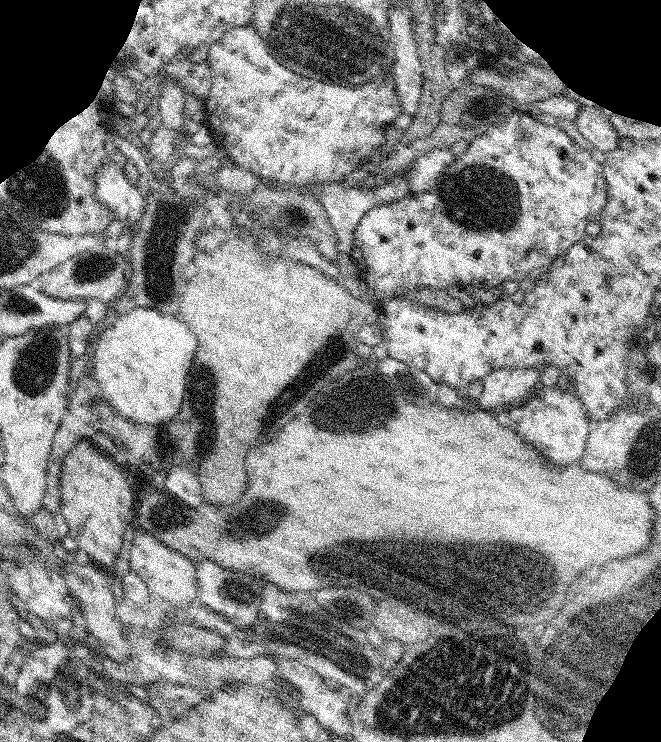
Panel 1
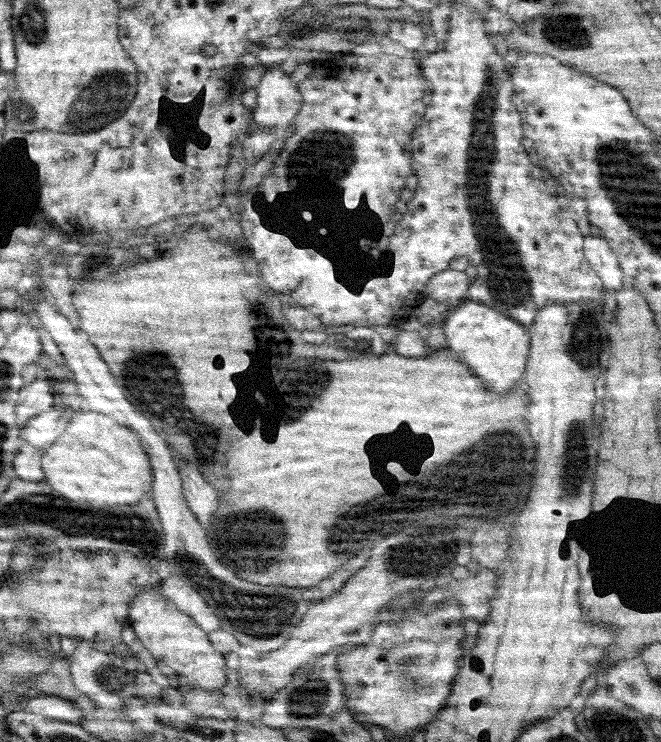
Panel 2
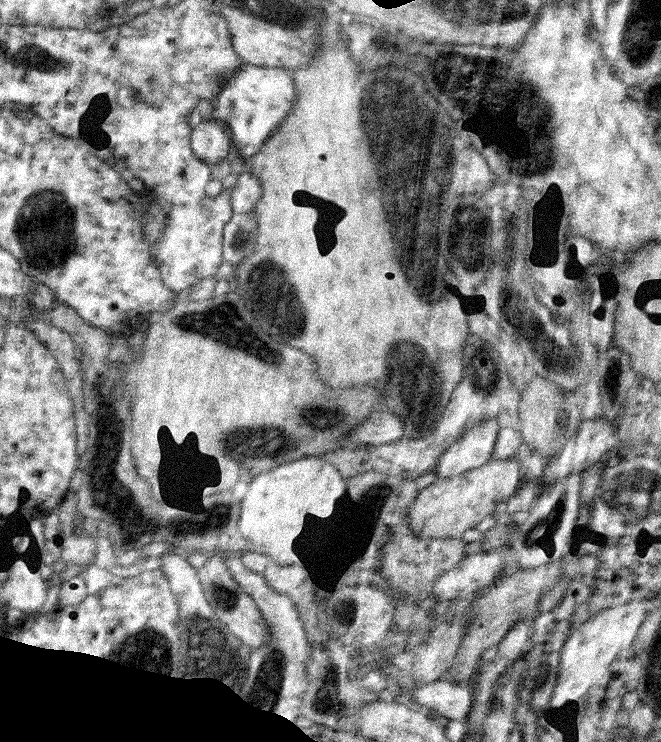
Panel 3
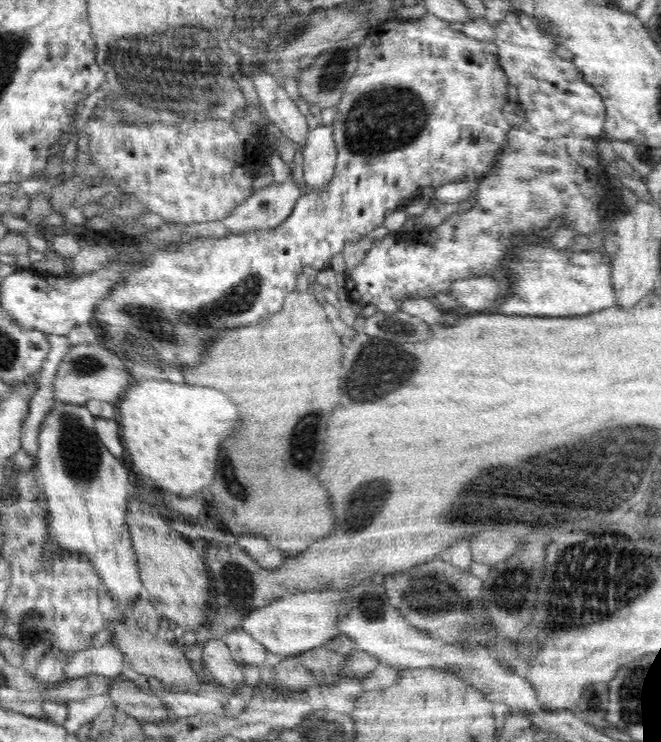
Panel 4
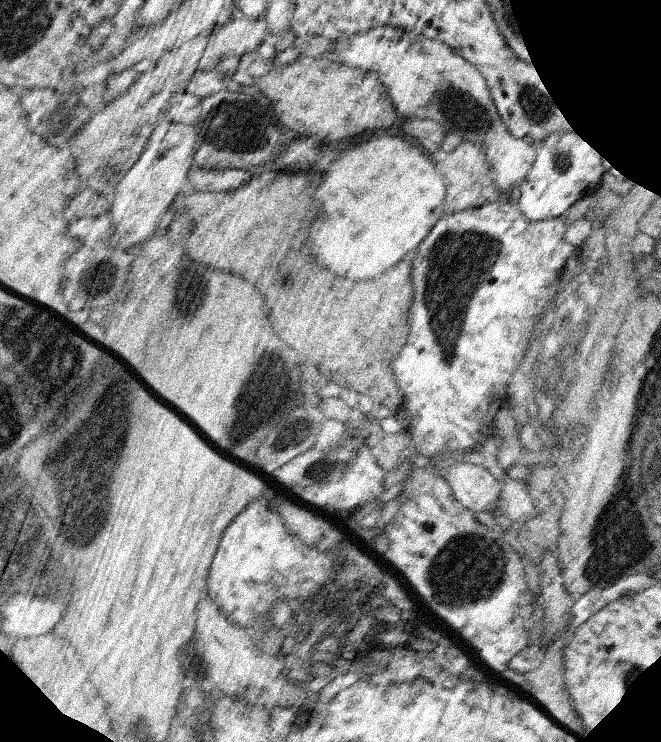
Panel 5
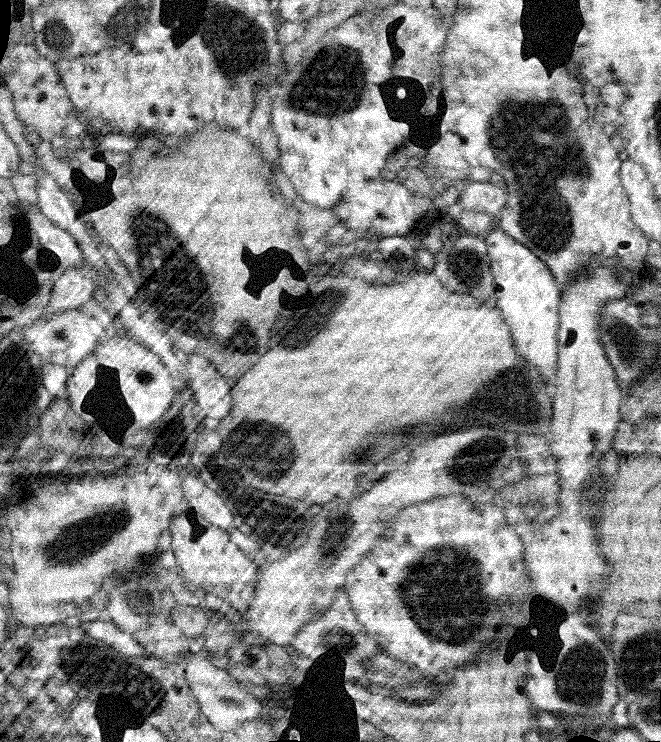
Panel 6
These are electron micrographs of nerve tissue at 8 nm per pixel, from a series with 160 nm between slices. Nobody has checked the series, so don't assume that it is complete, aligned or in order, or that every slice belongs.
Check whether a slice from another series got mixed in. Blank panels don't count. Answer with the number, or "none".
none

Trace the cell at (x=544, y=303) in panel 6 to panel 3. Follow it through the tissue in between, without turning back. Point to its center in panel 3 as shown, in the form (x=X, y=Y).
(x=254, y=101)

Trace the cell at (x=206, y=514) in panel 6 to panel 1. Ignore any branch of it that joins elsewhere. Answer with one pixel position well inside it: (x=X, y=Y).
(x=174, y=577)

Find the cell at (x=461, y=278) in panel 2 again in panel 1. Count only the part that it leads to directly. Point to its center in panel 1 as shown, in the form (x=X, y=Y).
(x=502, y=387)

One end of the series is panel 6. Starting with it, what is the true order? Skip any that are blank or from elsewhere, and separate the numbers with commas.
6, 2, 3, 1, 4, 5

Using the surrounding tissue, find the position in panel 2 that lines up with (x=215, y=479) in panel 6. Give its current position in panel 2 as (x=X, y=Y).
(x=195, y=565)

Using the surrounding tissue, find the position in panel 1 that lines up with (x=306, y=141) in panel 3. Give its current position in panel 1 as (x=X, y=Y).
(x=492, y=476)

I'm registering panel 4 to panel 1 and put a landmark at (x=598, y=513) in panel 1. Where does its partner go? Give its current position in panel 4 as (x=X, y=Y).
(x=650, y=359)

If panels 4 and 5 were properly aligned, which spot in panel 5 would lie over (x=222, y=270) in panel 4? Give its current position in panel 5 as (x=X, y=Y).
(x=484, y=346)

